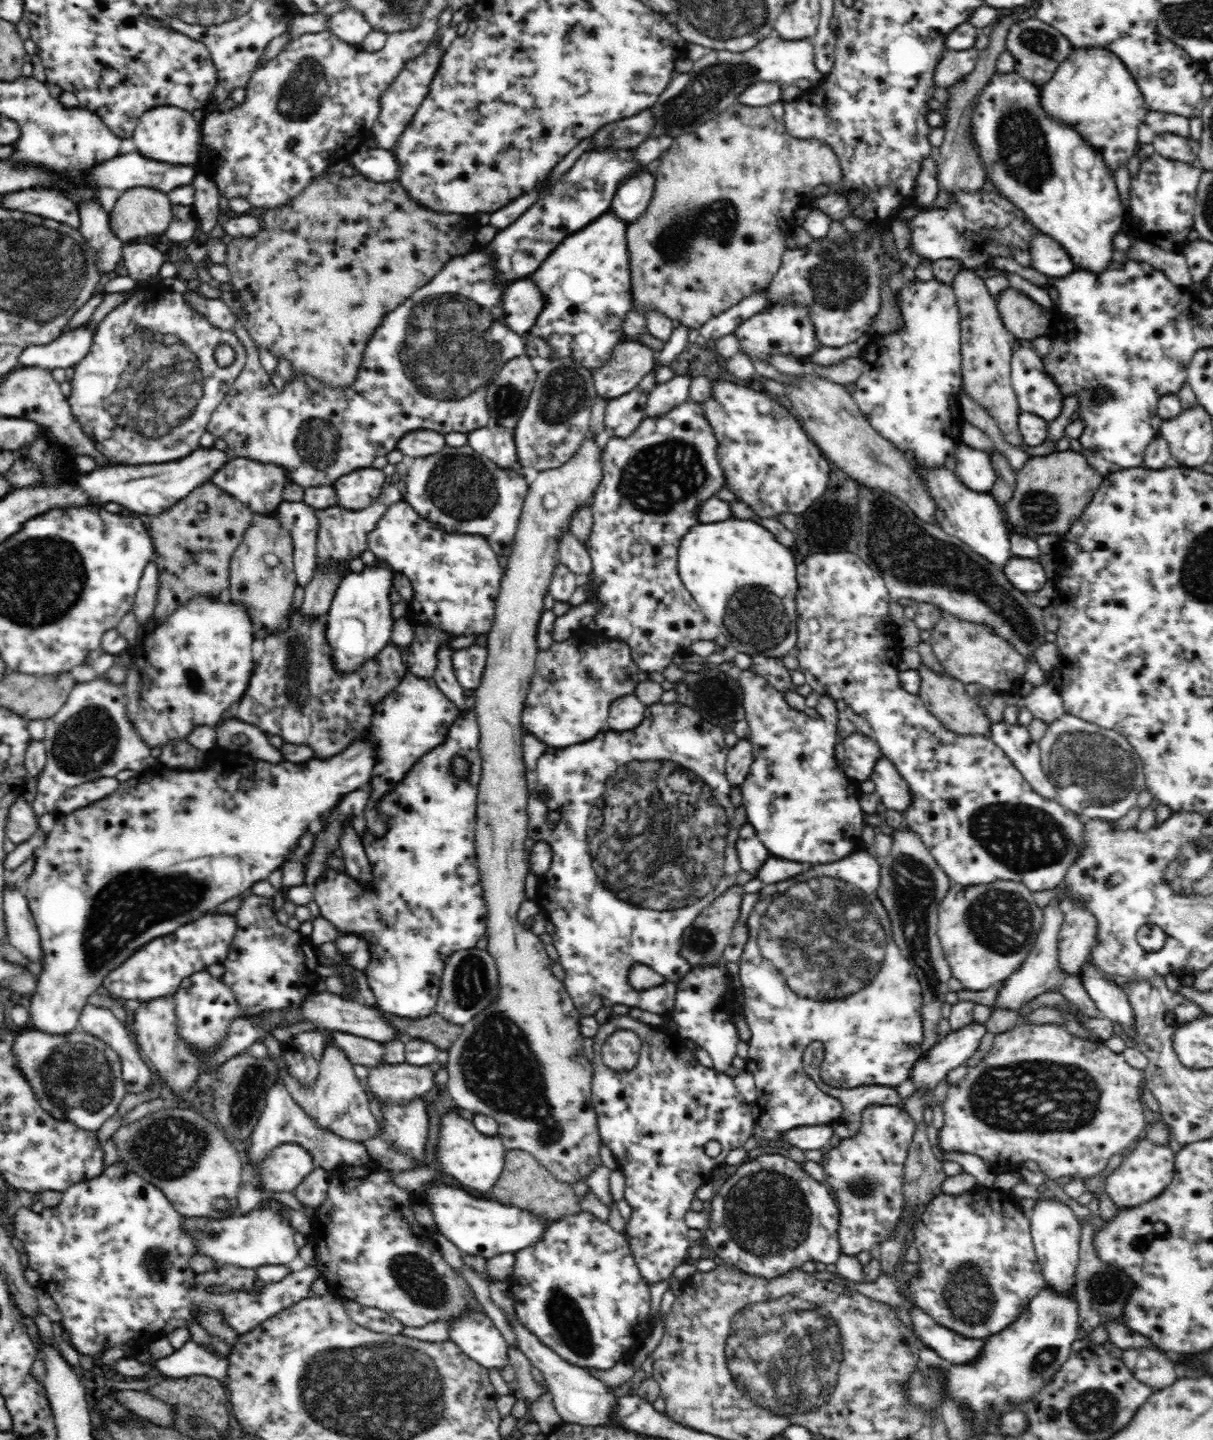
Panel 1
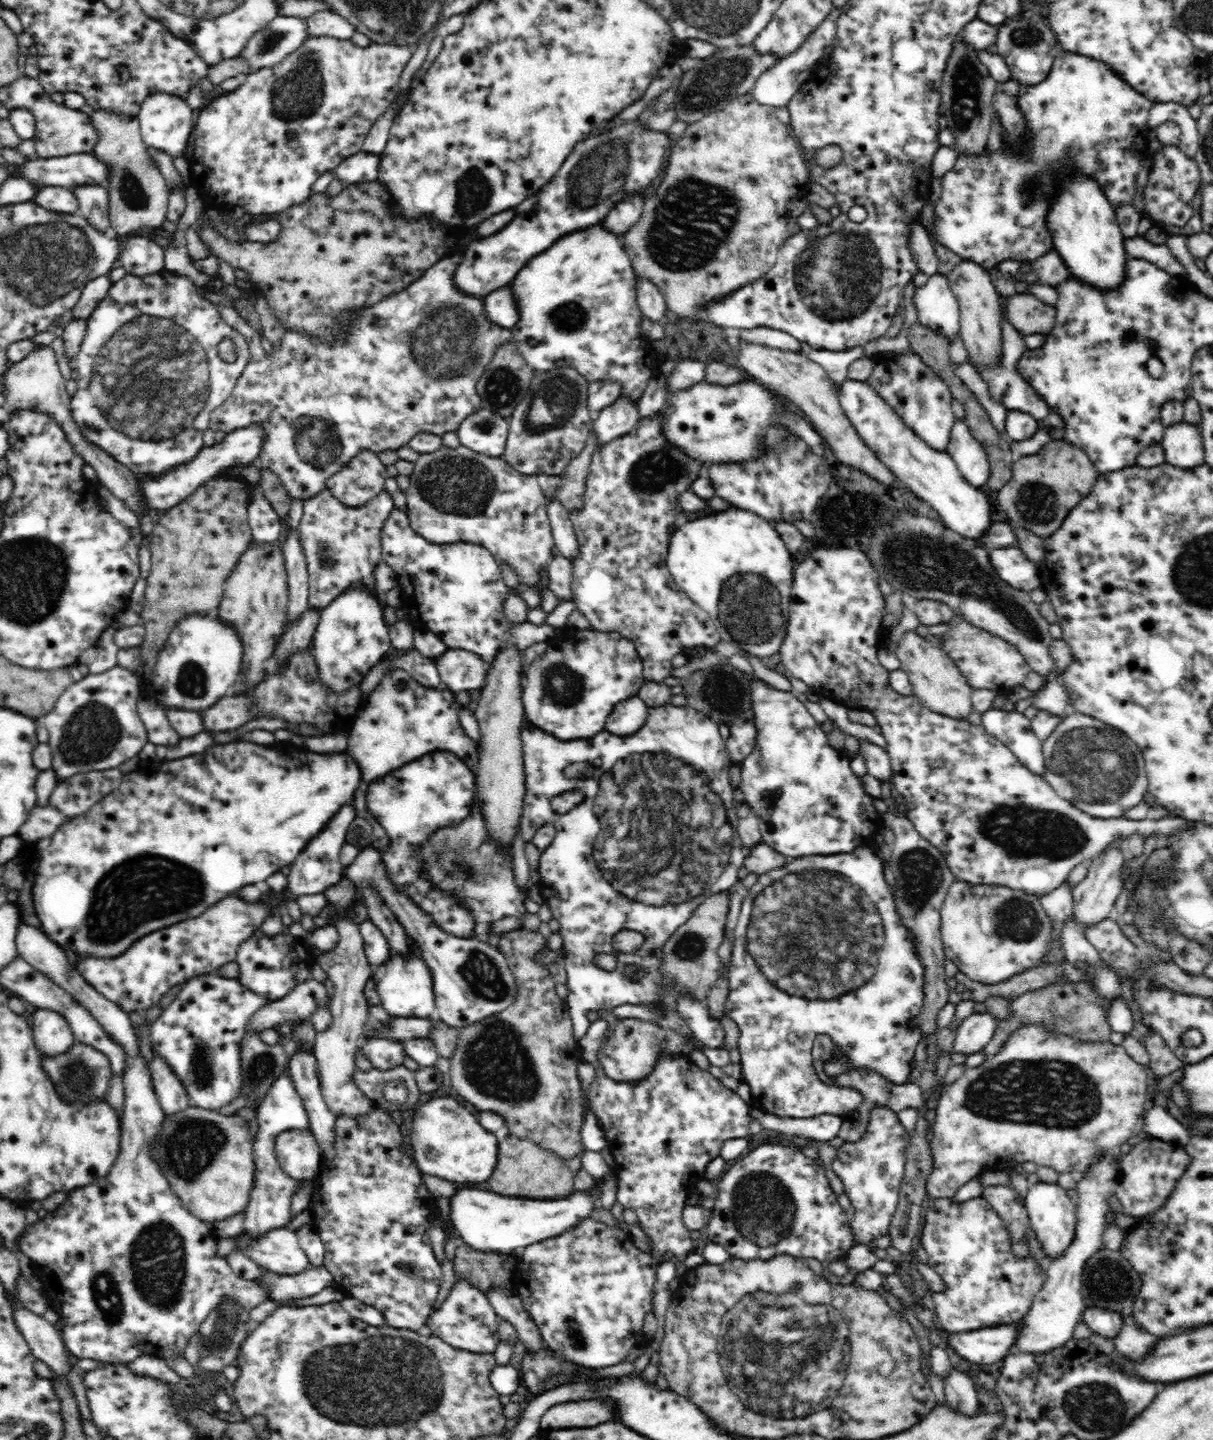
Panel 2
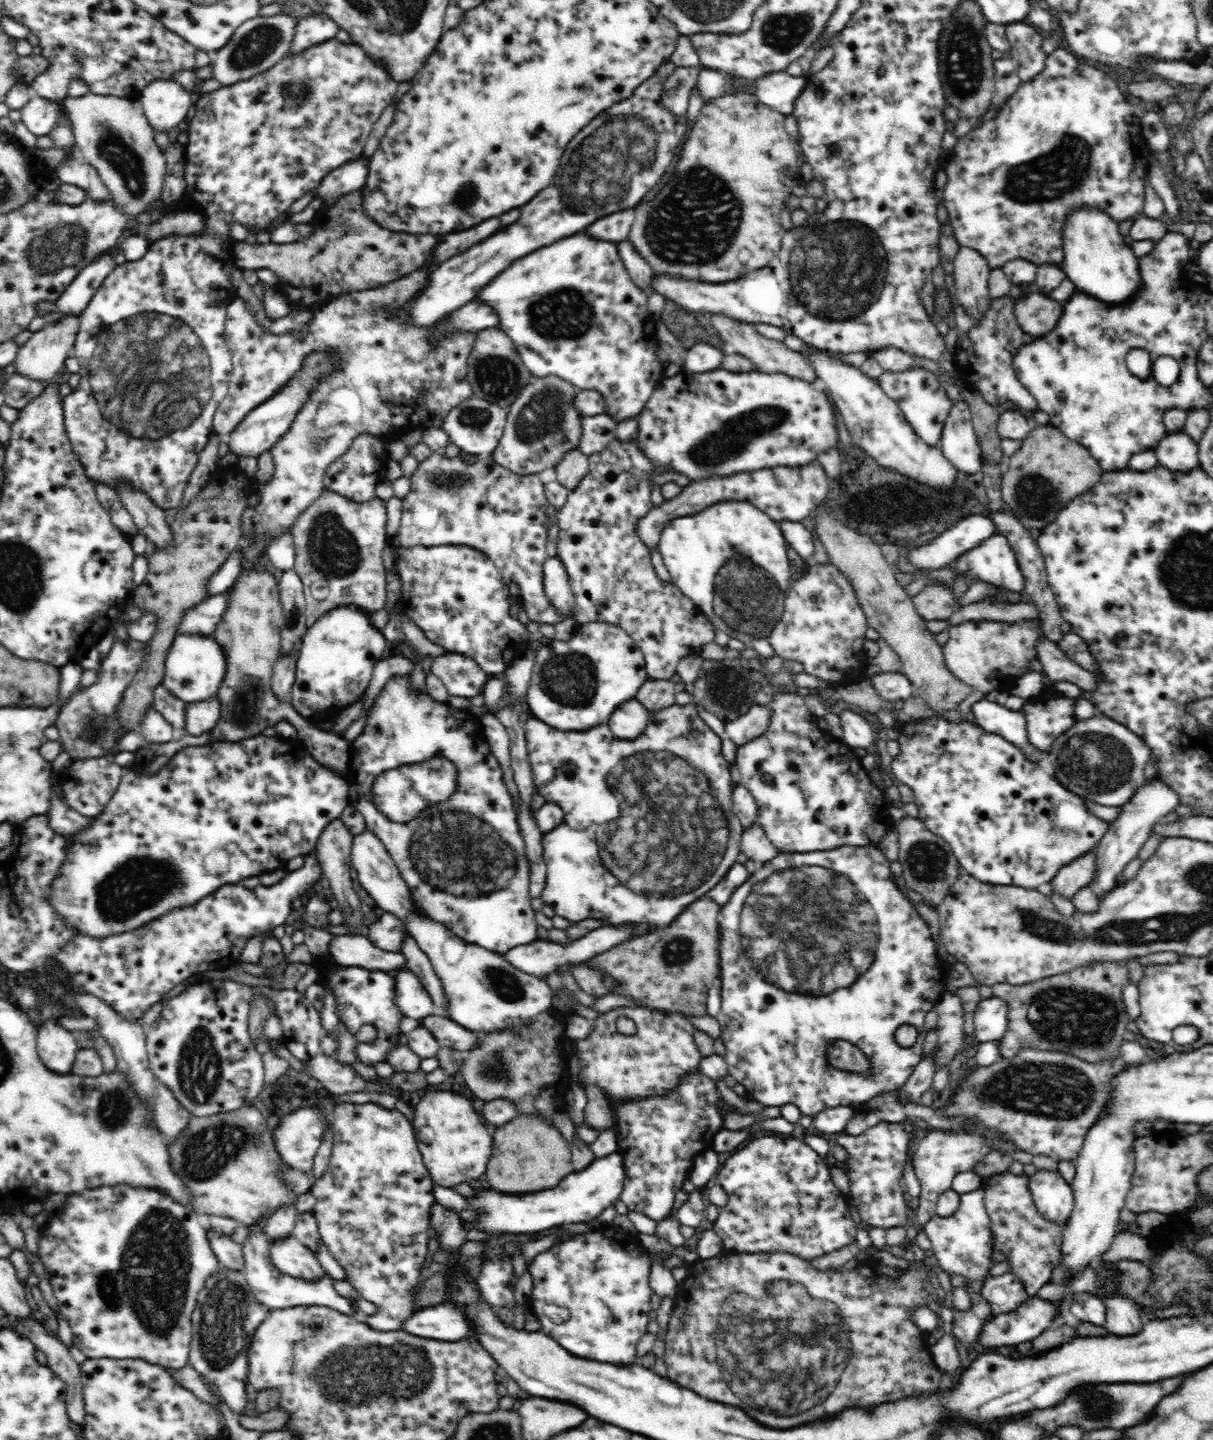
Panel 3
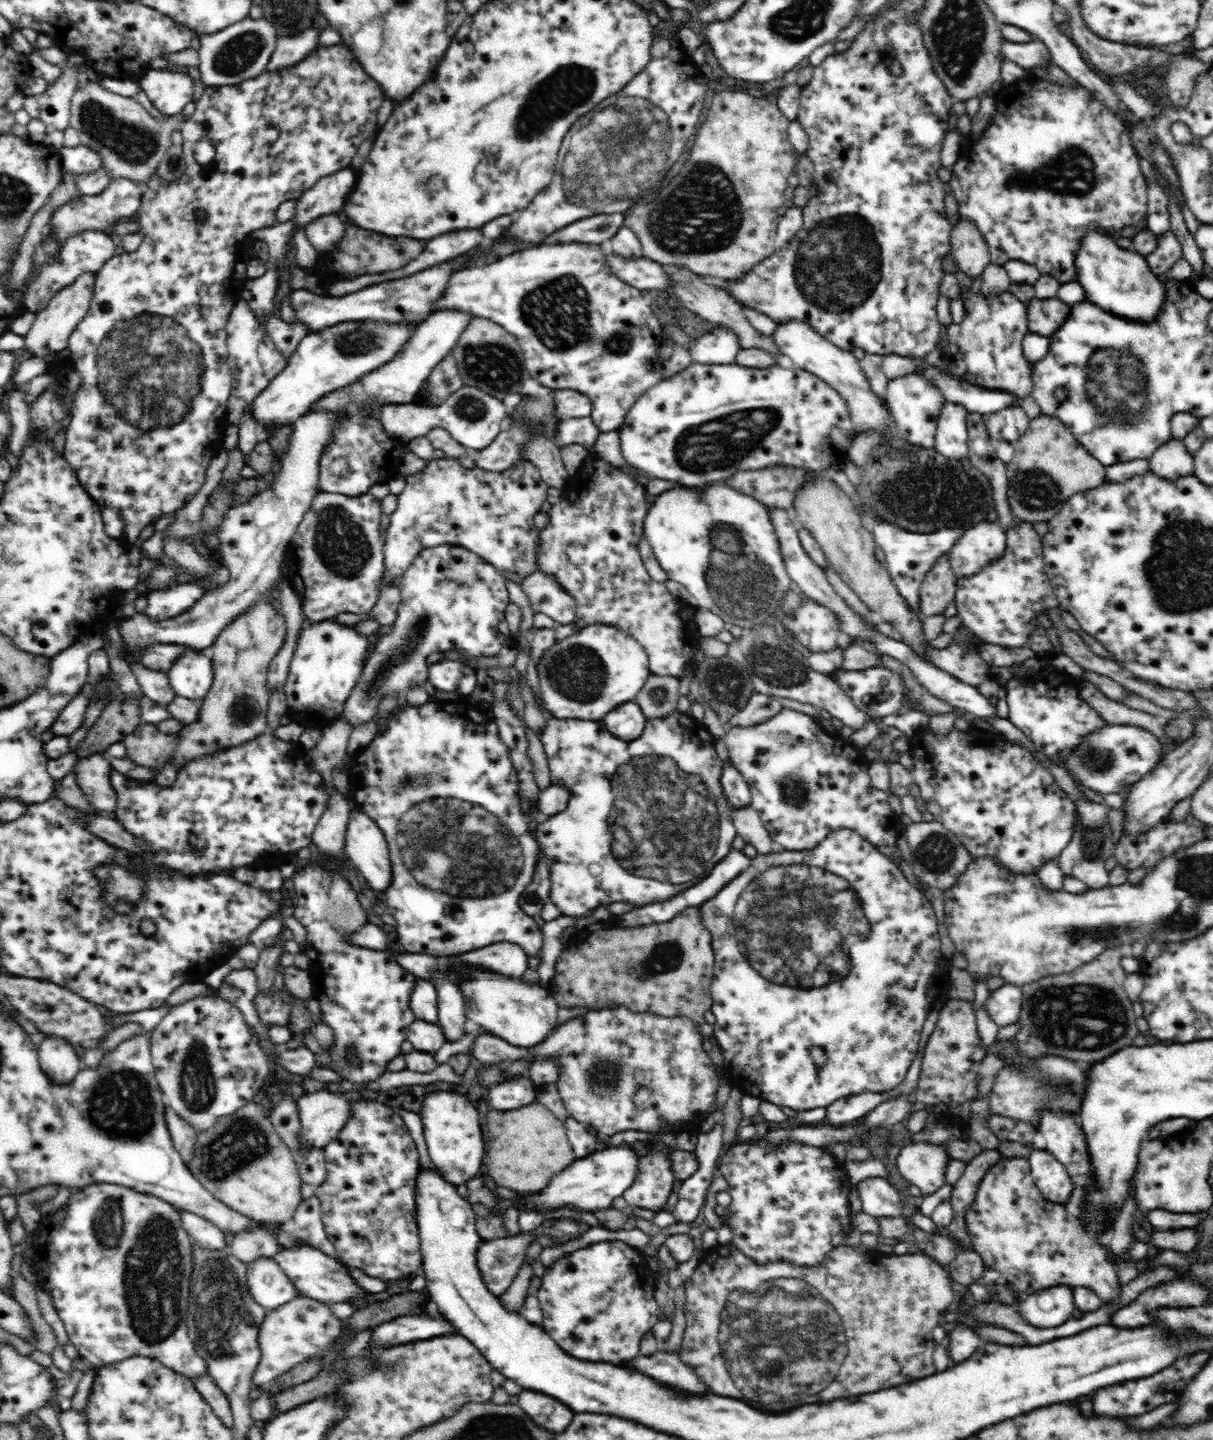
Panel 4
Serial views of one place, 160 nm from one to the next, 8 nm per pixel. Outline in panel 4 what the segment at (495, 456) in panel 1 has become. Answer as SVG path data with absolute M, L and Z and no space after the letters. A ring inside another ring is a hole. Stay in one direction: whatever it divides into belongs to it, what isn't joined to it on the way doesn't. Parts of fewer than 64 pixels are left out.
M468 386L450 394L440 406L426 406L414 401L406 404L384 405L380 409L381 423L390 436L409 442L413 438L425 435L432 428L440 427L447 430L456 442L474 450L474 454L487 448L496 438L496 434L503 428L507 414L501 400Z

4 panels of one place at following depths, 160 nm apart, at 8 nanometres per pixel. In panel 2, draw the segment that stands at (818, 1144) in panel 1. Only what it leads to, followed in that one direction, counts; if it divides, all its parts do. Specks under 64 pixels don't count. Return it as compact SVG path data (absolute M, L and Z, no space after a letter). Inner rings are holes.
M755 1106L751 1109L751 1117L758 1120L763 1129L778 1132L786 1137L802 1136L802 1138L814 1140L812 1142L814 1144L836 1138L843 1124L841 1115L820 1114L814 1118L804 1119L780 1118Z

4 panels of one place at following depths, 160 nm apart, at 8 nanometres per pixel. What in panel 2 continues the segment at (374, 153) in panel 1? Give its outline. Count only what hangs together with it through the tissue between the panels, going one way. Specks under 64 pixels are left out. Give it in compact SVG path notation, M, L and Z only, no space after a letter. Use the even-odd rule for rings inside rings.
M362 150L344 159L330 176L341 180L345 188L349 188L351 184L376 181L378 168L380 168L380 155Z

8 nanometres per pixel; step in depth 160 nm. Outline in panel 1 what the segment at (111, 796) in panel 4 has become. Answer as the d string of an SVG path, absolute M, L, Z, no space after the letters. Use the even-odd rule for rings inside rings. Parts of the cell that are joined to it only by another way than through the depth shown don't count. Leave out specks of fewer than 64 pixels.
M106 776L66 789L56 804L58 814L72 813L80 808L86 808L98 800L103 800L104 797L116 791L119 783L116 777Z

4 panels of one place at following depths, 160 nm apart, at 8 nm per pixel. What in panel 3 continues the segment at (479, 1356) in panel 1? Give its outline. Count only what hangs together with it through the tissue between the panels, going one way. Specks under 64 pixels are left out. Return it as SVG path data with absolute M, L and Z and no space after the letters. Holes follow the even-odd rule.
M448 1303L418 1310L402 1328L421 1338L442 1341L460 1341L475 1336L474 1327L463 1310Z

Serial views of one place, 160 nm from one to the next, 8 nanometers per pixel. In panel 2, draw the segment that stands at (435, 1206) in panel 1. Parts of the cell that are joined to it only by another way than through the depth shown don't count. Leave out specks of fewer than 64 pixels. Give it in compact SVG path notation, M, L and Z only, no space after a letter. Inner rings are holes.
M610 1161L610 1172L603 1180L595 1180L594 1187L588 1192L572 1192L570 1196L558 1198L556 1200L534 1200L527 1197L502 1196L495 1192L486 1190L460 1189L449 1197L450 1220L458 1231L460 1242L466 1243L478 1252L503 1252L512 1255L516 1250L523 1250L531 1244L536 1244L566 1232L569 1228L580 1224L587 1219L594 1210L594 1204L598 1202L601 1195L601 1184L607 1181L610 1176L615 1176L616 1167Z

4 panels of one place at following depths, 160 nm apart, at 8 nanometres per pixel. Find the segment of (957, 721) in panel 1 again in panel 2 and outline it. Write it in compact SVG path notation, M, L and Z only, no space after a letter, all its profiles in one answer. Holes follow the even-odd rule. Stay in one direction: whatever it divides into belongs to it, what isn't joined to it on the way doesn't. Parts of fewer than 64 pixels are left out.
M915 630L906 631L901 642L893 645L892 651L900 660L901 669L908 674L913 695L919 698L922 705L932 712L958 720L967 720L973 711L972 687L946 652L926 641Z

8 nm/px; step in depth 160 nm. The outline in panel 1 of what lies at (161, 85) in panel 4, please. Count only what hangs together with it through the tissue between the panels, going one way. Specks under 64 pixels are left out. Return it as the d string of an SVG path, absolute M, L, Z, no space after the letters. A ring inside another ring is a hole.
M174 106L150 108L136 122L131 136L135 151L150 160L159 160L168 164L194 165L199 163L201 144L201 125L194 116Z

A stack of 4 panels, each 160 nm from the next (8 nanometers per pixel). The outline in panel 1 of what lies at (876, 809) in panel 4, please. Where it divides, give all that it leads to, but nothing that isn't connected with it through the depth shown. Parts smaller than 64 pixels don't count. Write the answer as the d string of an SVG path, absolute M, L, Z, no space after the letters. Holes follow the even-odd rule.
M750 669L741 670L737 679L743 688L745 720L750 727L749 741L754 757L741 786L742 805L746 809L747 822L754 827L761 843L776 858L810 865L837 862L864 850L862 830L868 824L860 808L862 793L858 782L845 773L842 762L834 755L839 716L836 701L821 695L815 706L819 718L814 719L788 705L781 692Z

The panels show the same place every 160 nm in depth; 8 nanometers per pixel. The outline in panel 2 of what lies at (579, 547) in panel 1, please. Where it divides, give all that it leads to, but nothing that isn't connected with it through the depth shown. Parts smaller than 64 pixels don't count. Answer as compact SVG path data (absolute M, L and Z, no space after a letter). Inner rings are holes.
M552 498L550 502L547 502L547 515L556 548L562 552L564 558L574 560L578 556L578 541L571 514L558 498Z

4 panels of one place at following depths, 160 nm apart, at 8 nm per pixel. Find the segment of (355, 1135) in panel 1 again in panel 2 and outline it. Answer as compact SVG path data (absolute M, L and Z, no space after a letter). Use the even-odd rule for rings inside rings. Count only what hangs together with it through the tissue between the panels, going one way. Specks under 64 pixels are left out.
M352 911L337 915L333 925L338 930L339 942L335 949L320 954L316 960L332 981L334 994L328 1006L332 1013L332 1024L328 1026L328 1030L316 1033L312 1053L316 1056L320 1088L325 1103L337 1118L344 1114L345 1116L364 1116L375 1105L354 1083L354 1074L358 1070L354 1063L358 1042L364 1032L364 1026L371 1020L368 1016L368 1003L364 998L364 986L368 978L373 975L373 967L367 961L359 925L350 919L353 916Z

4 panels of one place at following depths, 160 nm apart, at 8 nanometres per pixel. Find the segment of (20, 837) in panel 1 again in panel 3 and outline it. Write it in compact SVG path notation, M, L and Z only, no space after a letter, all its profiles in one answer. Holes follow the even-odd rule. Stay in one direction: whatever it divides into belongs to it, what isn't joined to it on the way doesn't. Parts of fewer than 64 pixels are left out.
M52 796L50 810L48 810L48 827L54 833L72 836L84 828L88 828L94 817L82 816L78 812L70 809L63 801L62 796Z

